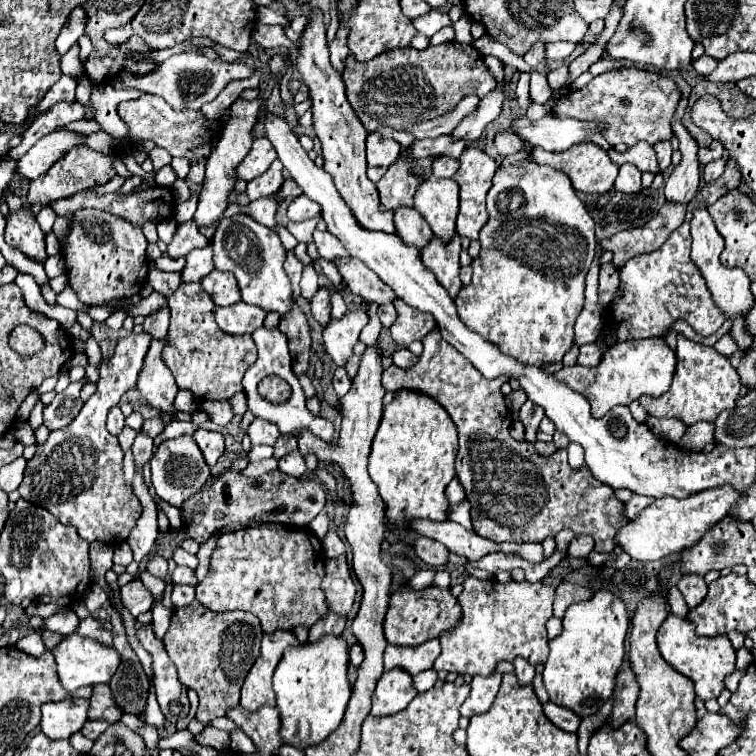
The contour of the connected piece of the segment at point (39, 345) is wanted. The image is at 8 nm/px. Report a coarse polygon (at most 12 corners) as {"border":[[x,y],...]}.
{"border":[[29,325],[15,327],[9,347],[19,355],[45,349],[43,335]]}

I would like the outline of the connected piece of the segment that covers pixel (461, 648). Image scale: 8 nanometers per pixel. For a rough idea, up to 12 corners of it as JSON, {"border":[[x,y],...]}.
{"border":[[467,577],[437,671],[549,657],[555,589]]}

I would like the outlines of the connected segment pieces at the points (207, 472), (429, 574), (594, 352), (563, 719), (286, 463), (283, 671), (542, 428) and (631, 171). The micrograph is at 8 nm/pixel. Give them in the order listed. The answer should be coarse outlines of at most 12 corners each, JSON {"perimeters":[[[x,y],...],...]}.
{"perimeters":[[[191,435],[161,441],[151,485],[181,507],[211,477]],[[423,567],[409,583],[423,589],[433,583],[439,569]],[[595,343],[583,345],[577,365],[595,367],[601,351]],[[545,703],[545,715],[559,729],[577,731],[581,719],[563,709]],[[299,451],[279,459],[279,469],[301,477],[307,471]],[[347,643],[287,649],[273,675],[279,737],[305,751],[343,721]],[[543,419],[537,431],[537,441],[553,441],[555,425]],[[635,165],[619,167],[615,189],[639,193],[643,189],[641,171]]]}

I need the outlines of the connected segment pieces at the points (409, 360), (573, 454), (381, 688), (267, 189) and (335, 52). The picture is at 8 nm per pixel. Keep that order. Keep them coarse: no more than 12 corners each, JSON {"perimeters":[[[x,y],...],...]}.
{"perimeters":[[[409,349],[393,353],[397,367],[411,367],[419,361]],[[569,443],[569,463],[575,469],[583,467],[583,447]],[[383,671],[373,691],[373,715],[403,711],[419,691],[413,677]],[[273,161],[261,177],[248,182],[251,201],[277,193],[283,183],[283,165]],[[339,27],[335,41],[329,45],[331,65],[345,71],[347,29]]]}

